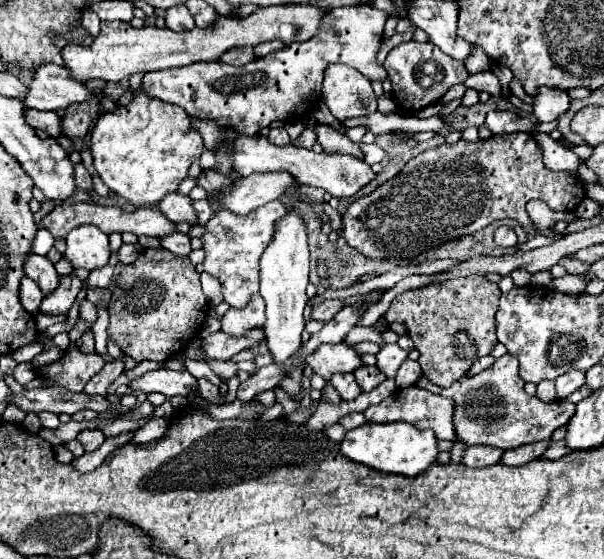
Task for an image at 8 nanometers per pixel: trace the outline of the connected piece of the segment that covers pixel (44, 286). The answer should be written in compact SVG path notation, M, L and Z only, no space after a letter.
M37 254L27 256L25 274L39 284L39 288L45 296L49 296L59 284L59 276L55 272L55 266L47 260L47 256L37 256Z

